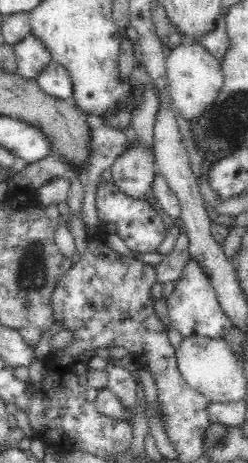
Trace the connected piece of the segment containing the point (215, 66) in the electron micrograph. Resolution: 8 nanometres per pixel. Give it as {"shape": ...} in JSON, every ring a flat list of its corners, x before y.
{"shape":[[183,42,166,56,166,70,171,99,175,112,188,122,196,122,206,113,214,102,217,102,218,92,223,86,221,63,214,58,200,42]]}

